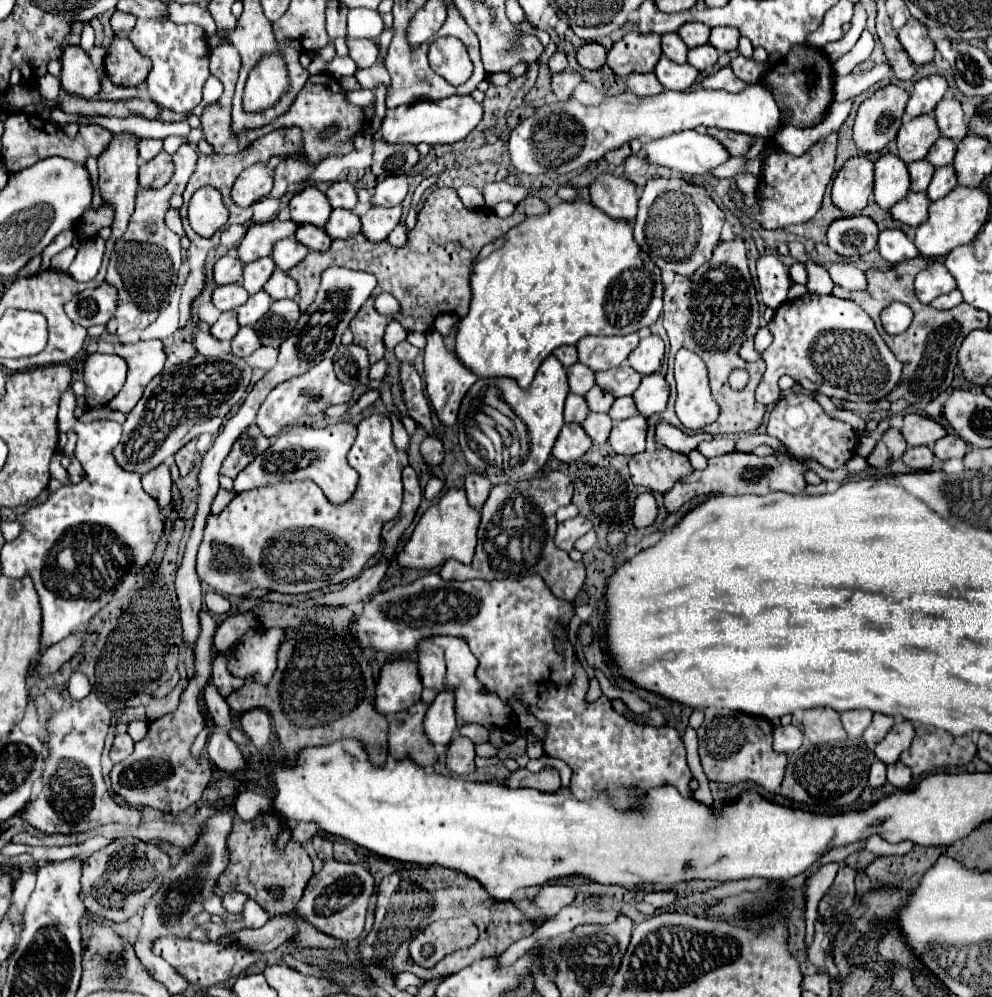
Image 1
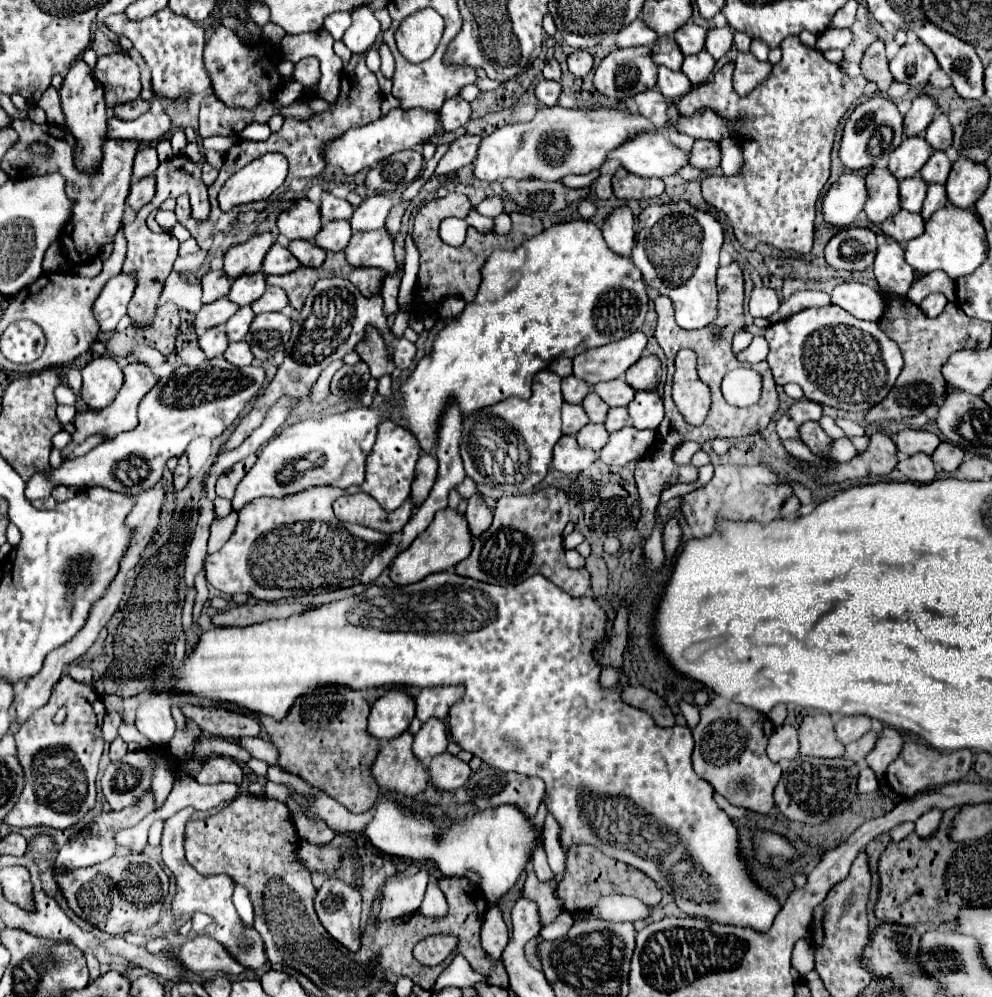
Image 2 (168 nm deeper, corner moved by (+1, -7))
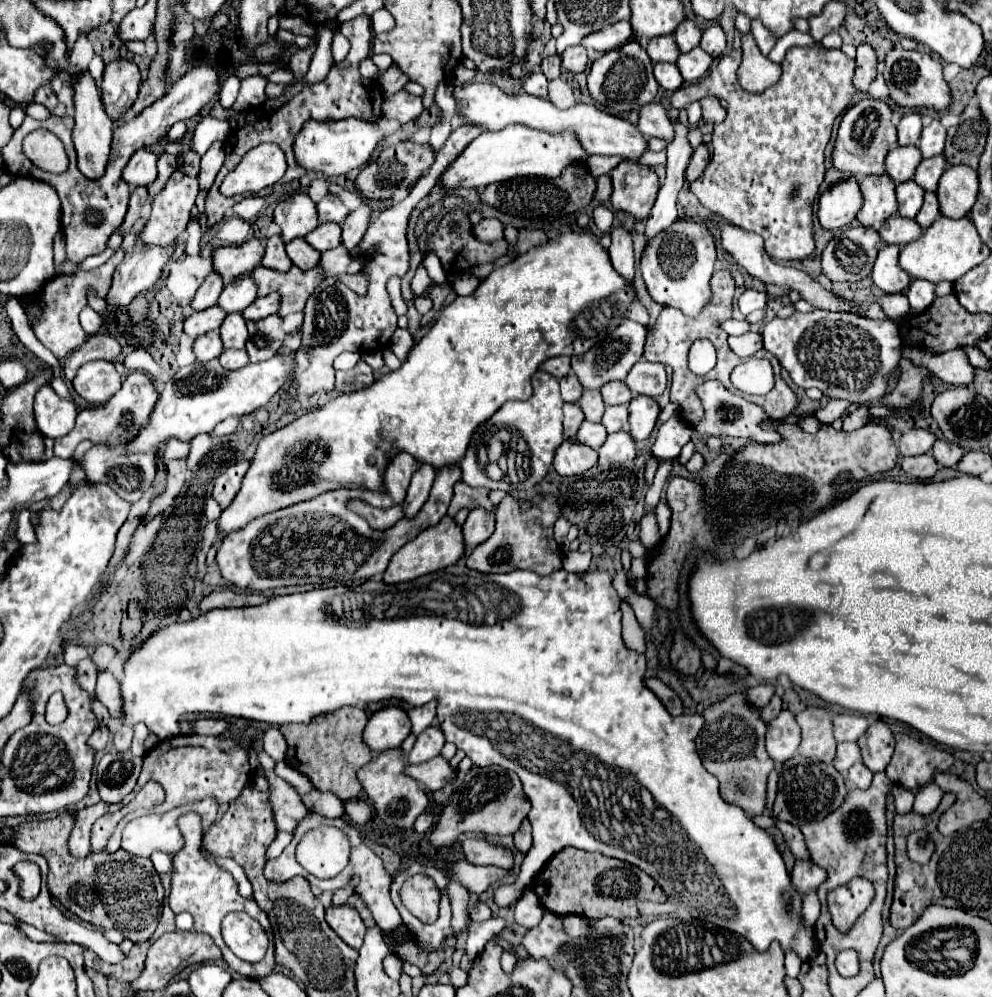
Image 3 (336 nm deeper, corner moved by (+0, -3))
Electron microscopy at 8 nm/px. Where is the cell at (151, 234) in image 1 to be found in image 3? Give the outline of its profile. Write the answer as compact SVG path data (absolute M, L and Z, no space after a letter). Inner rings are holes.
M175 170L153 202L153 210L141 232L141 240L147 244L169 244L169 240L175 240L186 230L189 212L195 206L198 194L197 178Z

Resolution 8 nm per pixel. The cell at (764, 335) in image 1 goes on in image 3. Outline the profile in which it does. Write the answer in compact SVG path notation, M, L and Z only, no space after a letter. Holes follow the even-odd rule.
M747 332L741 336L729 336L729 348L741 358L751 358L757 350L763 348L763 340L757 332Z

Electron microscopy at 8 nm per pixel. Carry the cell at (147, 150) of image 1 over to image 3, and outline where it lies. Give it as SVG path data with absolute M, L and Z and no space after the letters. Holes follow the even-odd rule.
M149 148L137 150L137 152L131 156L129 164L125 166L121 178L123 178L131 188L153 184L155 178L157 178L157 154L151 152Z

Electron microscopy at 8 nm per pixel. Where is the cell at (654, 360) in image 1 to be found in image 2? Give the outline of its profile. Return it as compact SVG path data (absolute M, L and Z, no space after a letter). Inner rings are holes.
M650 354L650 356L642 356L636 364L632 364L626 372L626 382L634 388L634 390L656 390L658 382L660 382L660 360L658 356Z

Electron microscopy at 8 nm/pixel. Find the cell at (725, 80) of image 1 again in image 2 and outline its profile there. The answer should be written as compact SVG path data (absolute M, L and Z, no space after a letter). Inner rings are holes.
M788 36L782 42L782 60L772 68L770 76L762 80L748 96L738 96L732 86L734 64L728 62L706 82L694 86L684 98L678 102L678 112L690 116L701 107L712 106L712 110L720 112L728 118L738 118L738 142L744 150L744 170L736 176L722 174L706 174L702 178L702 196L710 206L724 212L734 228L736 240L754 250L760 242L772 244L780 250L790 250L798 254L806 254L812 248L814 238L814 216L816 202L820 192L830 176L830 154L836 136L836 128L846 116L846 110L856 104L856 100L864 94L866 78L850 78L844 76L838 64L828 62L822 52L808 48L800 42L798 36Z

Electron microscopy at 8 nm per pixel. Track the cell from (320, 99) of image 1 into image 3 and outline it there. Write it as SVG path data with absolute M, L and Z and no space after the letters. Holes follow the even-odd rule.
M257 74L257 76L249 76L245 80L241 80L241 86L235 104L233 108L229 110L223 110L219 106L219 102L215 104L215 108L211 110L211 114L215 118L221 118L221 120L229 120L231 116L243 112L243 110L257 110L263 102L265 102L265 86L267 86L267 78Z

